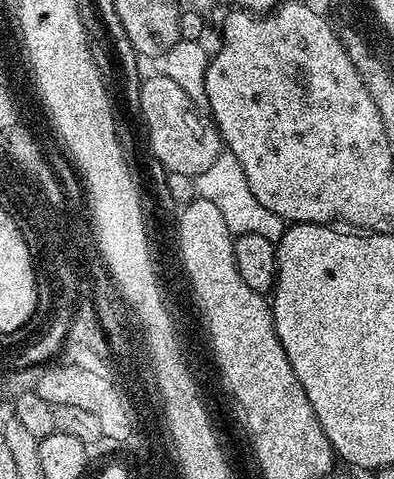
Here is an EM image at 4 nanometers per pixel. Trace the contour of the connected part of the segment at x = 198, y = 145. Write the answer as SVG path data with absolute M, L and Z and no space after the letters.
M163 75L145 76L140 82L138 103L144 125L148 128L148 145L168 173L178 172L194 179L202 175L202 171L206 171L214 159L221 157L220 133L202 112L201 106L192 101L190 95L186 95L186 91L174 83L174 79Z

